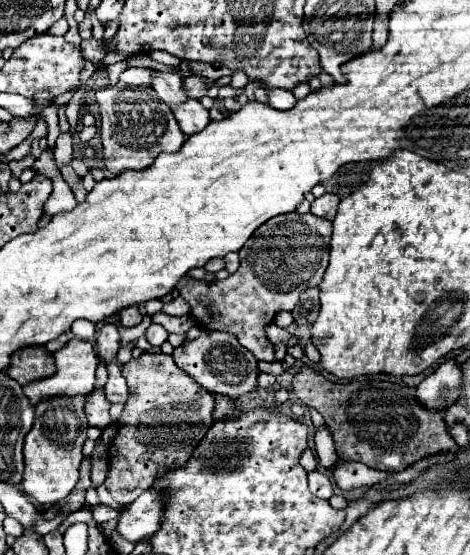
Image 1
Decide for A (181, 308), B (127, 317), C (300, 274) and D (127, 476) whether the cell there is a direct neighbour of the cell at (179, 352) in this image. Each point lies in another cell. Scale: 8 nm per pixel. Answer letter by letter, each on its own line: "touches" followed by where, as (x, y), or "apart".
A: apart
B: apart
C: touches (235, 337)
D: touches (190, 376)

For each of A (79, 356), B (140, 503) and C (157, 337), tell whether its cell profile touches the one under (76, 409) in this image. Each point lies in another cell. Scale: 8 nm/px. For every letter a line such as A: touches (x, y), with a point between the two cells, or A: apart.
A: touches (59, 395)
B: apart
C: apart

